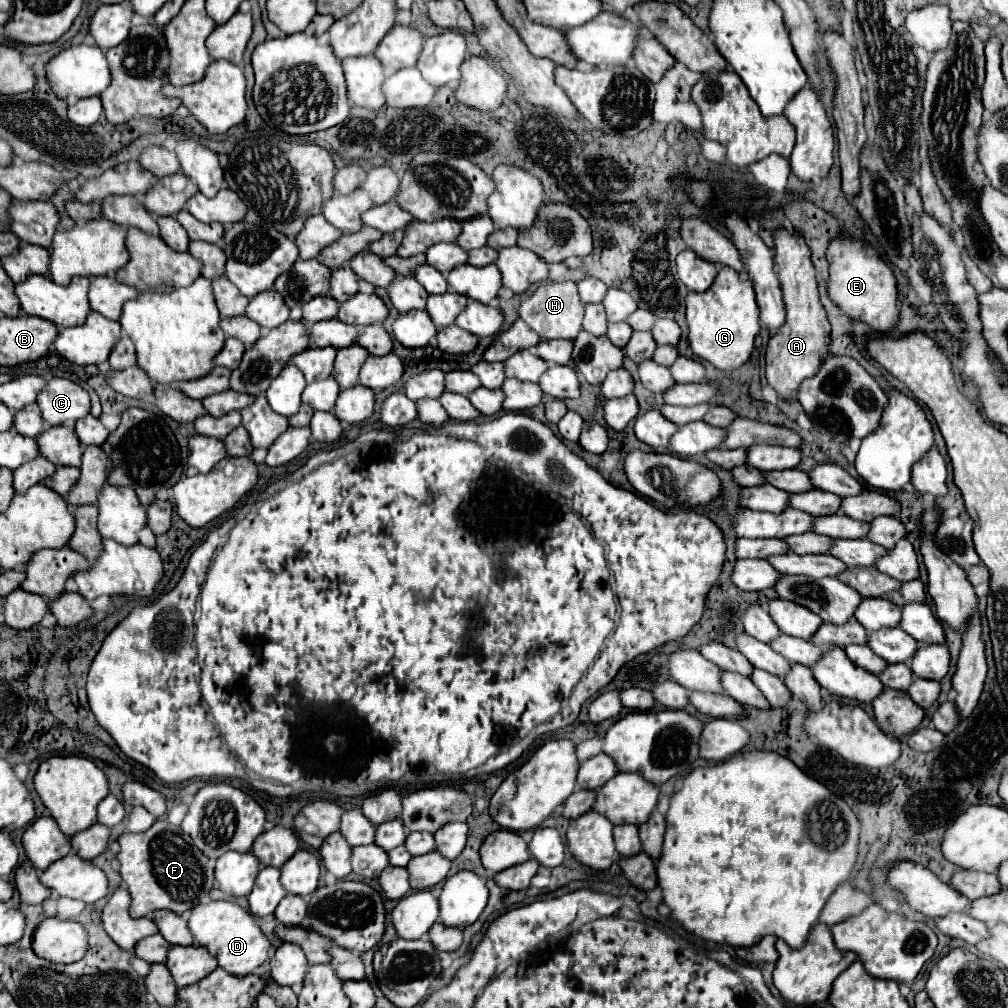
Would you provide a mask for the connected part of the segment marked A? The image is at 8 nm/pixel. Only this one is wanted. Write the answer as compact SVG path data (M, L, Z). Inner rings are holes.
M775 232L775 270L787 306L787 320L785 326L775 336L771 336L767 344L765 376L781 400L797 400L795 390L799 392L799 384L815 376L815 372L819 372L823 366L825 356L829 354L831 324L817 294L817 278L811 264L811 252L797 232Z

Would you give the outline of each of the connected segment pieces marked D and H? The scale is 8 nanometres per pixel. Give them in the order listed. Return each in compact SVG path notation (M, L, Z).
M221 900L195 906L189 918L189 930L195 936L195 940L217 958L219 966L235 976L251 974L257 966L261 966L269 958L271 940L263 934L255 916L235 902Z
M547 282L533 290L519 306L519 318L523 318L541 338L567 338L573 340L581 330L583 302L579 300L575 282Z

